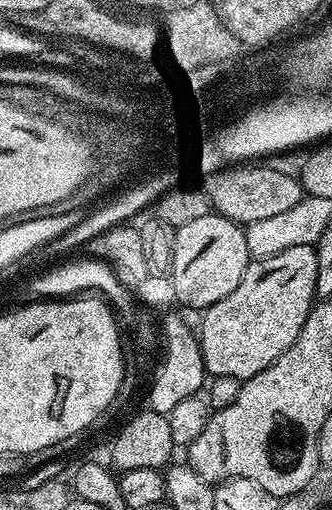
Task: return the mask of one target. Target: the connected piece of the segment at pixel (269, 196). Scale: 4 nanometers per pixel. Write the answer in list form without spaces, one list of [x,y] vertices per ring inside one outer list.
[[[236,165],[231,169],[221,169],[209,174],[202,183],[202,188],[209,195],[215,214],[224,215],[238,224],[247,225],[266,221],[266,217],[278,217],[286,209],[294,209],[306,192],[297,176],[287,170],[279,171],[270,165]]]

